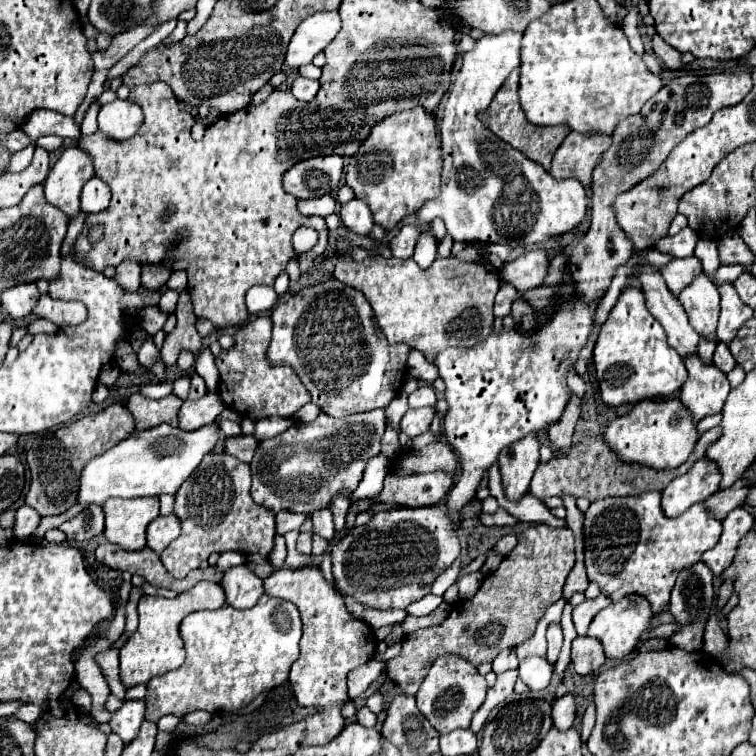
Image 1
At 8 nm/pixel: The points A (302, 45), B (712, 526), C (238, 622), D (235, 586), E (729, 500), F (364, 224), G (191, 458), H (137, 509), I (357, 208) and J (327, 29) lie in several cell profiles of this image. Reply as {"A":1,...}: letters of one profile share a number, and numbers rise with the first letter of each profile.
{"A":1,"B":2,"C":3,"D":4,"E":5,"F":6,"G":7,"H":8,"I":6,"J":1}

